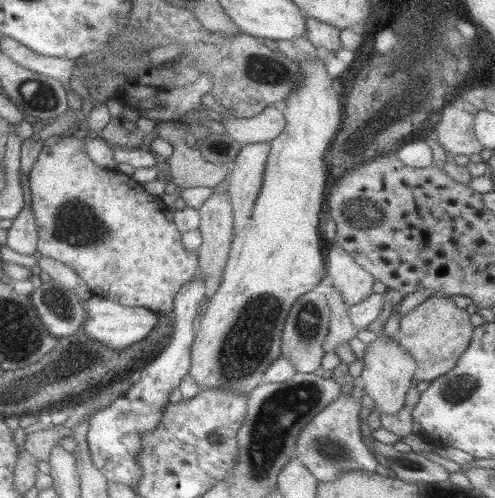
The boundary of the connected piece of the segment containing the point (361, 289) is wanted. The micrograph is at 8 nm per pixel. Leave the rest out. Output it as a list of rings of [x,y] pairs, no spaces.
[[[336,243],[332,245],[325,263],[327,274],[330,275],[329,282],[342,293],[342,299],[349,307],[367,300],[374,293],[374,276],[362,268],[342,246]]]

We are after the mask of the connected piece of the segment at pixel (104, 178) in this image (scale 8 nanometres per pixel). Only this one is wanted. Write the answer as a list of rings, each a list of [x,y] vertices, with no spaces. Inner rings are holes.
[[[68,135],[62,136],[59,142],[51,146],[44,146],[38,154],[36,162],[32,170],[28,172],[30,189],[32,191],[32,203],[34,218],[36,218],[36,226],[38,226],[38,244],[37,251],[41,252],[42,256],[54,258],[62,265],[69,266],[86,282],[92,294],[100,294],[102,298],[110,299],[114,302],[119,302],[122,306],[142,306],[150,310],[154,310],[158,314],[168,314],[173,311],[174,299],[178,291],[186,282],[192,280],[194,276],[201,274],[199,267],[198,251],[188,251],[182,243],[182,234],[180,229],[176,227],[174,221],[170,221],[164,215],[166,208],[162,199],[149,194],[143,185],[139,184],[139,180],[133,180],[130,174],[123,173],[117,168],[107,169],[98,166],[86,152],[86,140],[76,139]]]

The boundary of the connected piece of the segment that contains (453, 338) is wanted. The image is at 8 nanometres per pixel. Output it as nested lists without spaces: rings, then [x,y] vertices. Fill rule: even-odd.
[[[432,296],[401,318],[401,335],[397,341],[417,362],[414,373],[417,382],[431,382],[456,366],[474,335],[475,326],[470,316],[466,309],[456,306],[452,297]]]

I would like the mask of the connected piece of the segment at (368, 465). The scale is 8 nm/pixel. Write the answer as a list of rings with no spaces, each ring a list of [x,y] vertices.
[[[357,382],[350,394],[340,394],[324,410],[321,410],[298,435],[296,454],[320,482],[334,482],[340,472],[362,470],[362,472],[378,472],[381,468],[378,459],[368,448],[361,435],[359,414],[362,410],[362,385]]]

